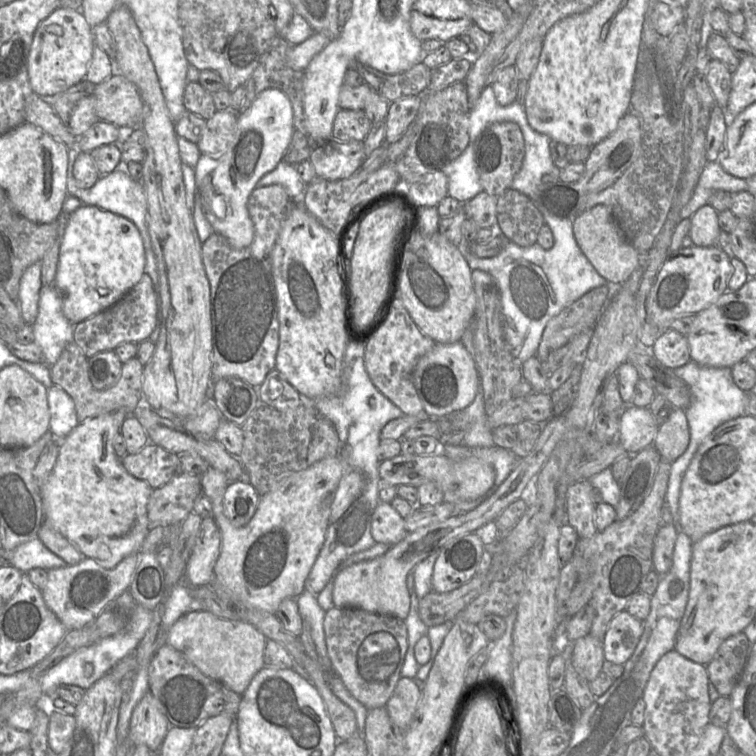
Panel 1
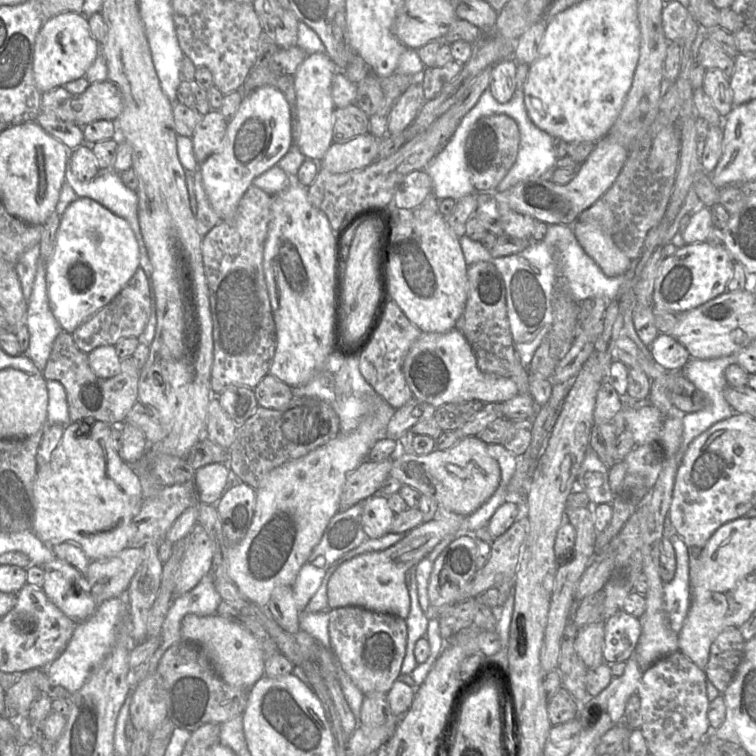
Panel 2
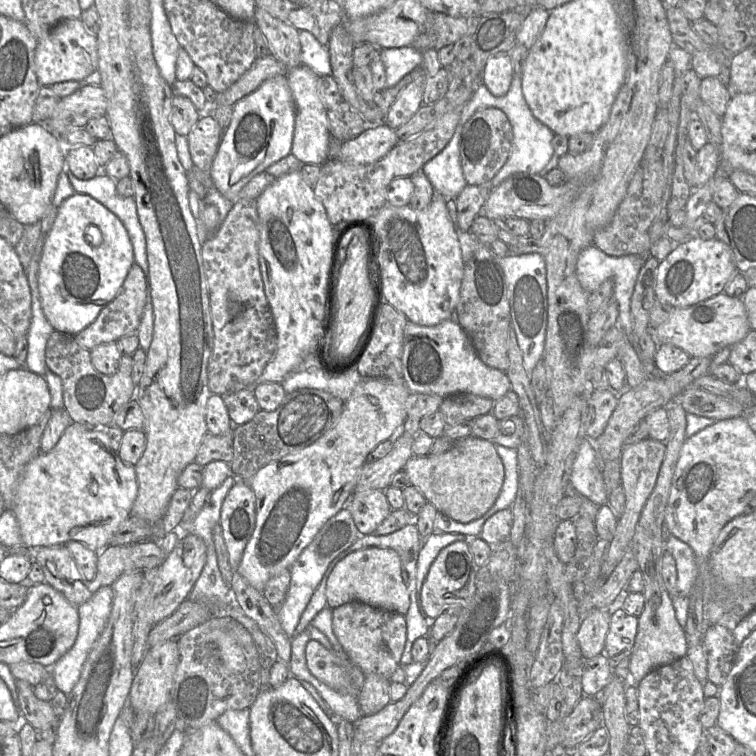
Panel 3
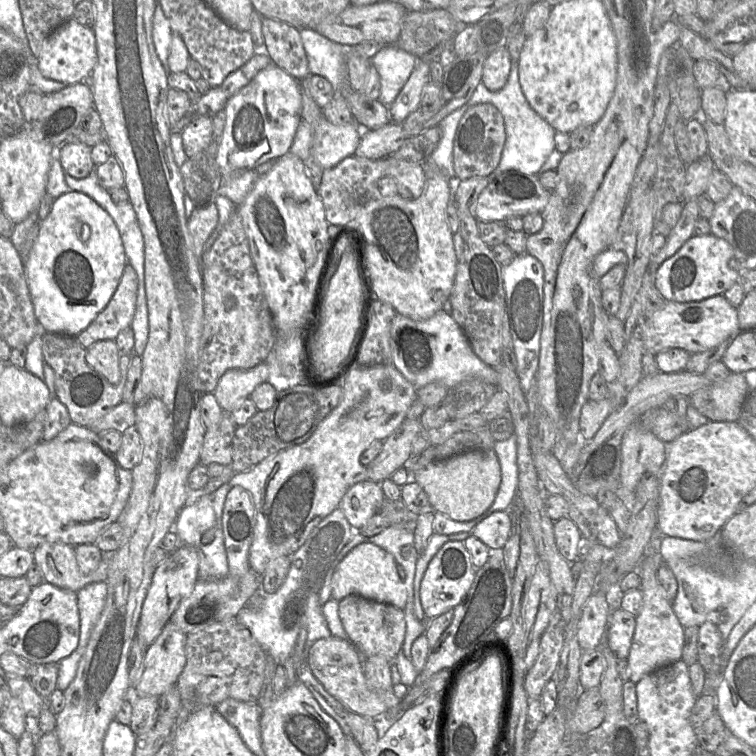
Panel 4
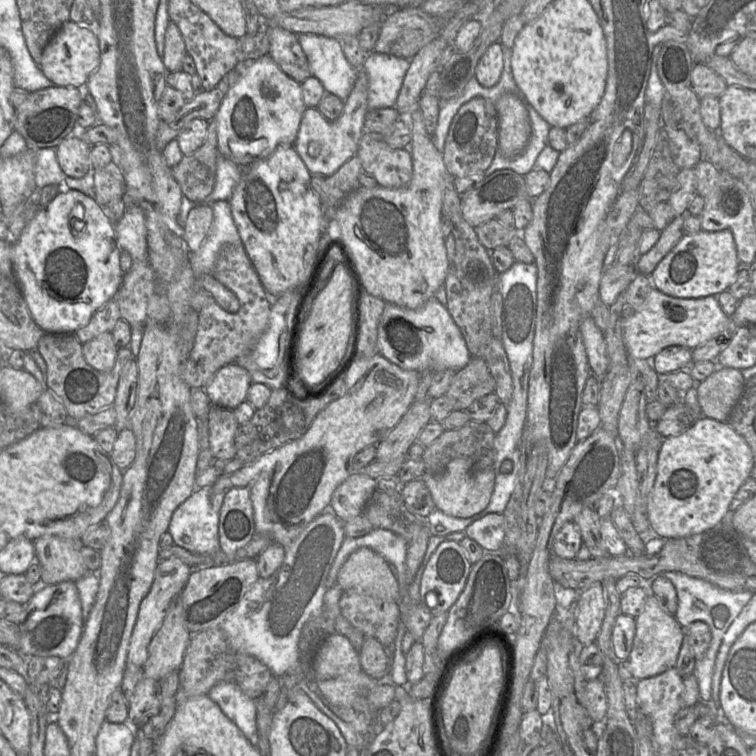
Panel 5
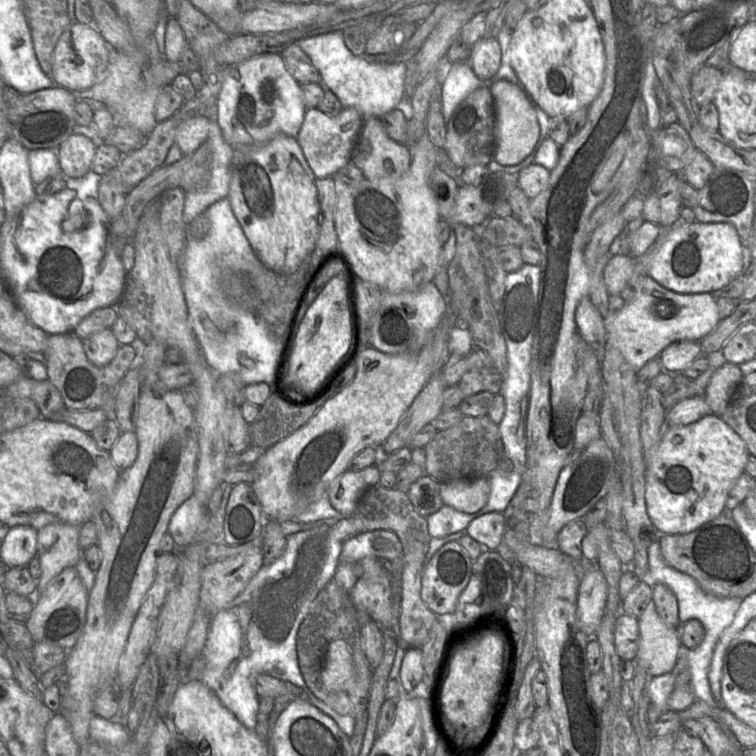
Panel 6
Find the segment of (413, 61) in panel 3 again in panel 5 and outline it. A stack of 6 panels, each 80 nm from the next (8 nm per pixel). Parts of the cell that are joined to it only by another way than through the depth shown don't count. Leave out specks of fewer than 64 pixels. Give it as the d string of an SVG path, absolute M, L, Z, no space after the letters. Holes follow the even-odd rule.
M368 53L362 70L368 76L368 108L395 107L410 60L384 53Z

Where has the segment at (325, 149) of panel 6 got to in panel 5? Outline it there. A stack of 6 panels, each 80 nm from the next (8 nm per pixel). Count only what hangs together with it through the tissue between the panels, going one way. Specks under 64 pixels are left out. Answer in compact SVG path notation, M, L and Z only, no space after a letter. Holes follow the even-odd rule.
M363 70L357 72L354 87L345 100L344 111L338 120L329 121L318 108L305 110L294 148L311 174L331 176L357 154L365 132L364 121L368 110L368 76Z

